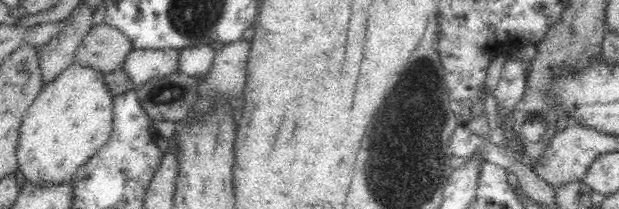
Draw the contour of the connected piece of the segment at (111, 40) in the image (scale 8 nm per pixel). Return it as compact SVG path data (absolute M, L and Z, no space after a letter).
M97 20L76 49L73 63L102 74L120 70L132 49L130 40L115 27Z

